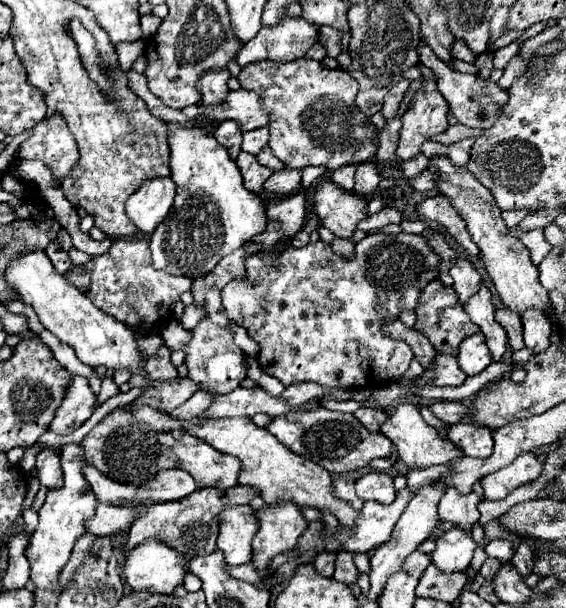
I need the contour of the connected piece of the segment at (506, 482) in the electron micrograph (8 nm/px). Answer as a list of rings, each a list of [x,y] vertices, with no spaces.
[[[527,452],[527,454],[519,456],[507,468],[501,468],[499,472],[493,472],[481,480],[485,498],[503,500],[515,488],[533,482],[541,474],[541,470],[543,470],[543,464],[537,460],[537,456],[533,452]]]

